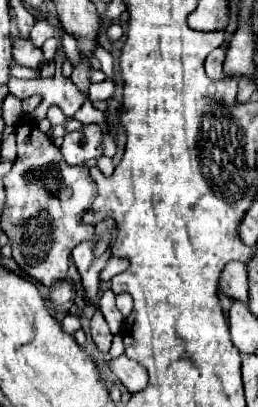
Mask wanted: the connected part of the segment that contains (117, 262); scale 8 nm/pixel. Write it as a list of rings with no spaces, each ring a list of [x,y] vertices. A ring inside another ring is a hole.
[[[110,257],[106,267],[100,271],[100,281],[110,281],[114,275],[126,271],[126,267],[128,267],[128,261],[118,259],[118,257]]]

